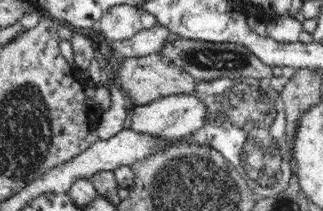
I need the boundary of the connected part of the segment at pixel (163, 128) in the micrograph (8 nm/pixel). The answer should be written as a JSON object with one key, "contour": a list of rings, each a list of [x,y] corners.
{"contour":[[[195,93],[167,96],[156,99],[144,106],[130,108],[128,127],[137,132],[159,136],[161,140],[183,140],[197,135],[203,130],[206,118],[206,105]]]}

